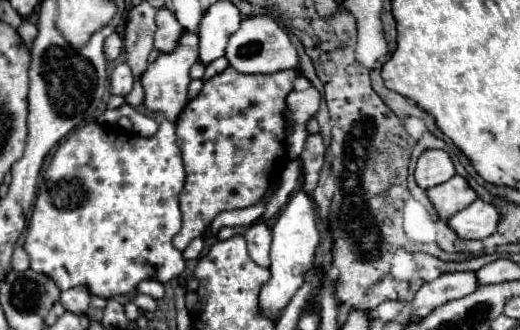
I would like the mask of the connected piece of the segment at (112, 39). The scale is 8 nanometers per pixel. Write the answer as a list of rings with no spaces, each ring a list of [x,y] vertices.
[[[111,33],[107,39],[105,39],[105,55],[109,61],[121,57],[123,53],[123,39],[119,33]]]

